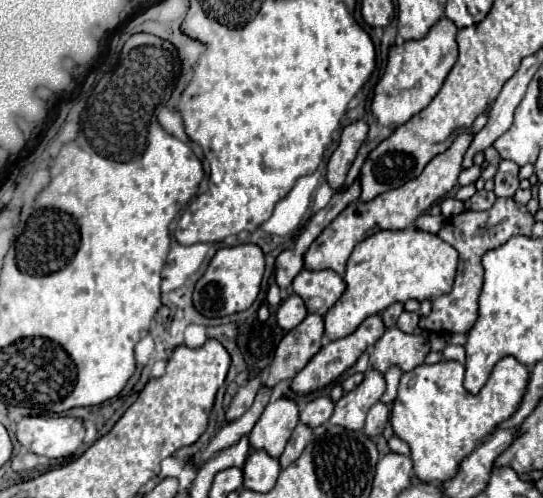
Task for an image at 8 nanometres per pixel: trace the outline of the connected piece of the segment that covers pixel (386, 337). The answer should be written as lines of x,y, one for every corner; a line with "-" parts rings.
389,328
375,342
369,364
381,374
385,374
391,366
399,366
401,372
411,372
425,362
429,350
431,348
427,338
417,334
405,334
399,328

